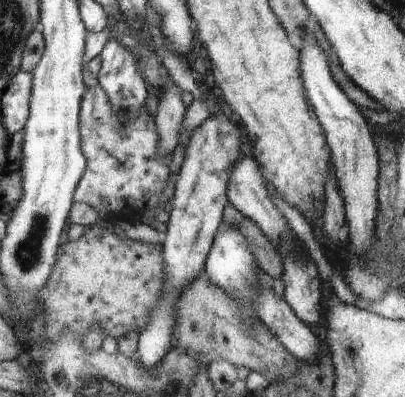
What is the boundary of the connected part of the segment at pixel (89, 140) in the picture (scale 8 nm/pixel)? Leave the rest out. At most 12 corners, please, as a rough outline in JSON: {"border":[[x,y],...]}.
{"border":[[86,88],[87,166],[73,202],[100,219],[170,214],[159,201],[172,156],[145,105],[115,112]]}

